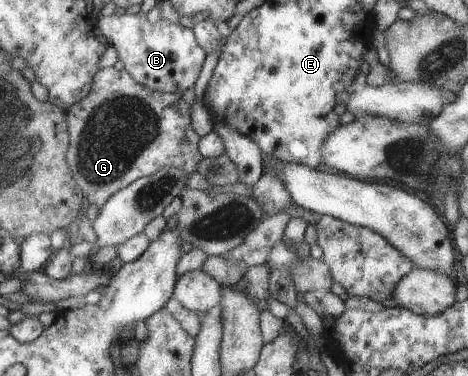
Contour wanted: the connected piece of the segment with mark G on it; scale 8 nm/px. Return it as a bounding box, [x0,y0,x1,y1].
[66,66,204,207]

